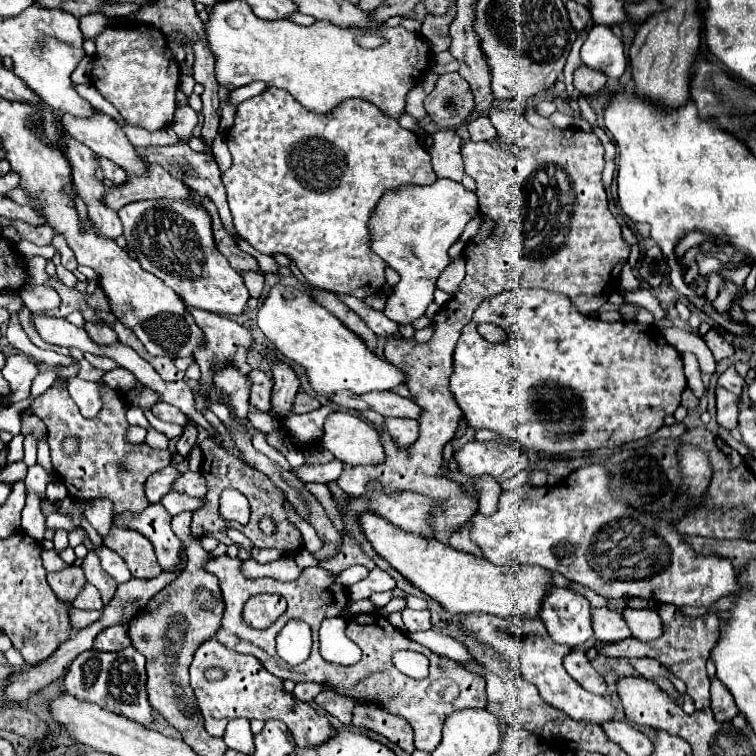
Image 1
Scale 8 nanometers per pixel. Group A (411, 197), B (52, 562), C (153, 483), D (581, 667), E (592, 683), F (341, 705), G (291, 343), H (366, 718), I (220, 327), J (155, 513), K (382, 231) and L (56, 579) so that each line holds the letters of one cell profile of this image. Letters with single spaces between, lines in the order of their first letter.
A K
B
C
D E
F
G
H
I
J
L

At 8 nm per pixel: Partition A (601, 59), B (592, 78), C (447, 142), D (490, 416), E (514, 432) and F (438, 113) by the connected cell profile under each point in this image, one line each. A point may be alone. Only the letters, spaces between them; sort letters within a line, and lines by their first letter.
A
B
C
D E
F

